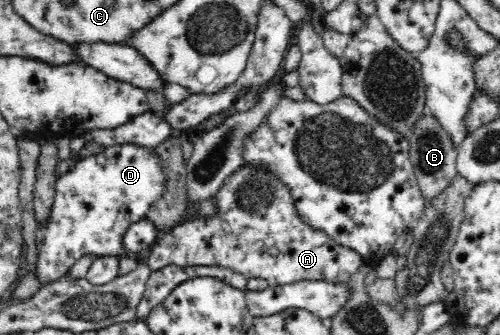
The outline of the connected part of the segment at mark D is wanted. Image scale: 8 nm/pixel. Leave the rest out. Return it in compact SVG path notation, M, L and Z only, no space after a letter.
M133 143L103 146L103 151L99 154L77 160L62 176L58 175L50 218L36 231L36 272L43 285L63 277L63 274L68 273L73 264L87 253L97 258L126 256L127 249L123 245L125 232L134 223L145 219L150 205L161 199L165 192L166 173L154 148Z

